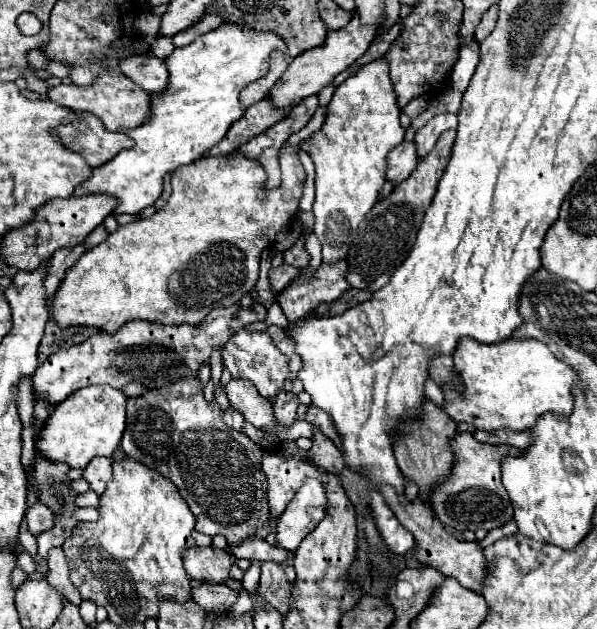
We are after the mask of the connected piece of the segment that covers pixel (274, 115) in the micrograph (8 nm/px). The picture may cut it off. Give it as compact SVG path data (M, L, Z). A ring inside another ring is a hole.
M263 98L255 106L247 108L247 114L243 118L239 118L239 122L235 122L235 126L231 126L231 130L227 132L227 138L223 138L223 142L219 142L211 150L207 150L207 154L203 154L203 158L235 152L239 146L247 144L251 138L259 136L263 130L267 130L269 126L279 122L289 110L291 110L291 106L285 110L277 110L271 106L269 98Z

